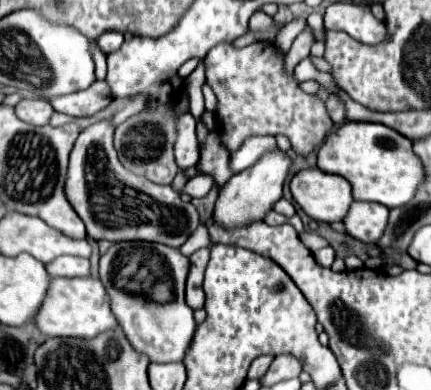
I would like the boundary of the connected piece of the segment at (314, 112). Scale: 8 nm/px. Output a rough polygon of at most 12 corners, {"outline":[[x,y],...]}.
{"outline":[[276,46],[206,54],[216,130],[230,152],[286,134],[306,156],[332,128]]}

